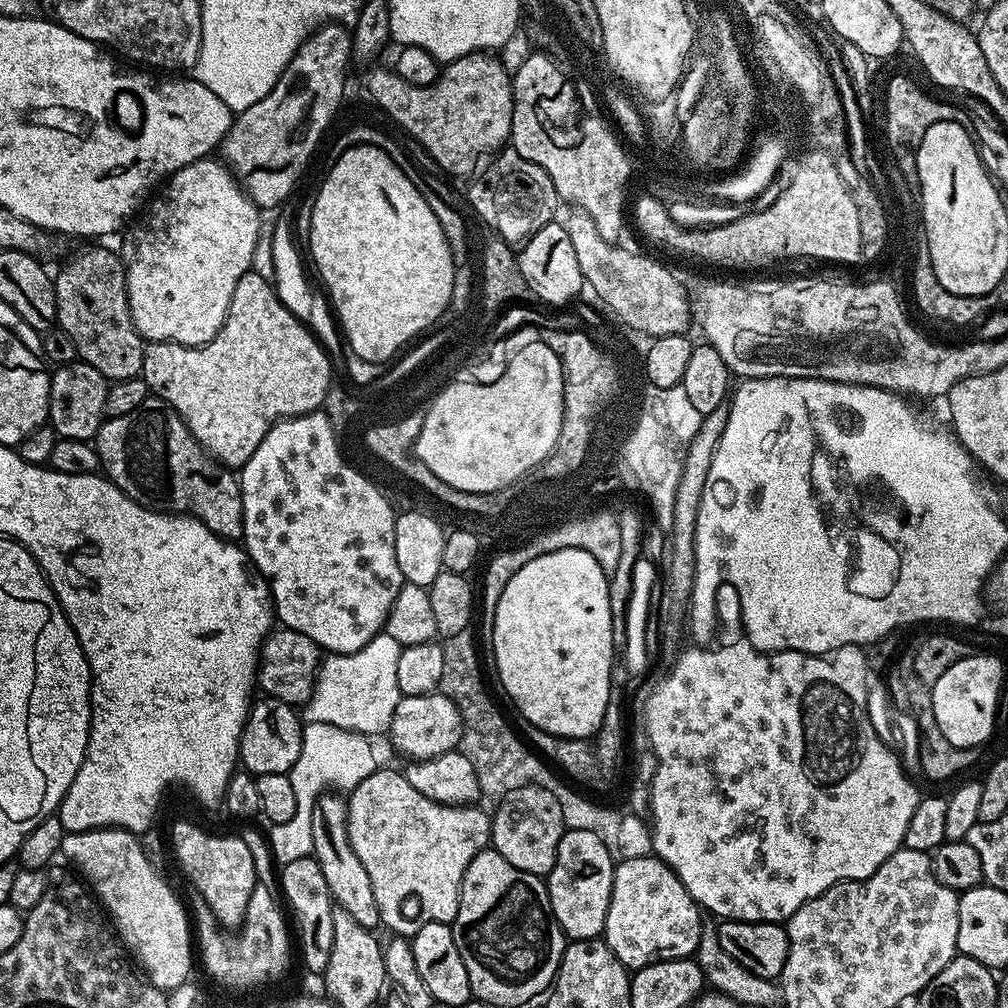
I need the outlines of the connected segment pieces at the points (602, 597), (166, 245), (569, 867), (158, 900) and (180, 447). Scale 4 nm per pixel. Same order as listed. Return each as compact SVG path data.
M562 549L554 553L542 554L527 562L502 591L498 599L497 610L493 618L493 630L490 635L492 641L492 652L496 655L496 672L500 675L500 684L508 691L510 699L516 703L516 708L529 721L533 728L541 728L543 732L549 732L551 736L566 736L569 738L588 738L599 732L604 716L610 712L608 699L614 694L614 687L611 682L611 674L614 667L614 653L611 642L610 626L610 598L608 597L607 576L598 562L585 549Z
M216 158L195 160L173 172L163 185L164 193L149 206L148 213L127 229L122 259L128 273L128 305L145 341L189 346L210 343L224 324L238 278L251 269L261 209L245 196L228 165L212 159Z
M567 829L558 842L556 861L546 883L550 906L569 941L595 940L604 931L612 897L614 859L611 851L609 841L592 830Z
M97 828L91 832L70 832L65 835L60 852L62 856L73 860L80 867L79 875L87 881L90 888L92 883L91 891L106 909L125 949L134 956L136 952L135 959L137 961L140 959L144 963L142 972L146 979L154 986L173 990L189 979L188 971L192 968L194 936L190 931L190 916L186 908L180 905L179 898L172 893L171 886L156 873L156 868L148 861L143 846L136 840L139 839L133 833L125 832L122 828Z
M149 394L137 409L130 411L128 414L122 414L121 417L107 417L104 422L107 424L108 428L102 428L104 432L101 432L100 429L98 429L95 434L95 436L100 439L100 444L95 447L95 450L98 454L104 452L104 458L100 461L100 468L102 469L103 475L111 480L112 483L117 484L128 497L138 501L139 504L143 504L145 508L155 508L169 514L184 514L184 504L192 504L192 511L190 511L188 515L194 516L196 519L203 522L211 532L215 532L216 535L223 536L232 542L239 541L241 537L243 537L244 507L242 506L242 494L240 493L239 496L236 496L236 493L240 491L239 479L237 479L229 469L221 466L205 452L203 446L192 436L192 431L184 425L184 419L182 419L165 400Z

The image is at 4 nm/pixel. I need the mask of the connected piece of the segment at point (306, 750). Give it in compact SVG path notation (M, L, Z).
M309 721L303 725L300 756L287 774L294 798L297 799L297 809L289 821L271 825L268 830L270 848L279 865L289 864L313 853L313 810L327 790L340 788L351 792L376 772L378 761L371 744L371 739L363 733L348 731L332 723Z

